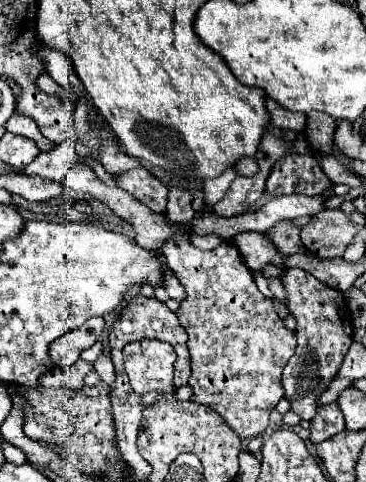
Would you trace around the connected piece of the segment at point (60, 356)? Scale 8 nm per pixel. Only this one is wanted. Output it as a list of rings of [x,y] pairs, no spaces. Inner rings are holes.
[[[92,317],[86,321],[86,325],[58,337],[58,341],[50,343],[50,357],[56,367],[68,369],[72,363],[78,361],[80,353],[100,341],[104,329],[104,319],[102,317]]]

